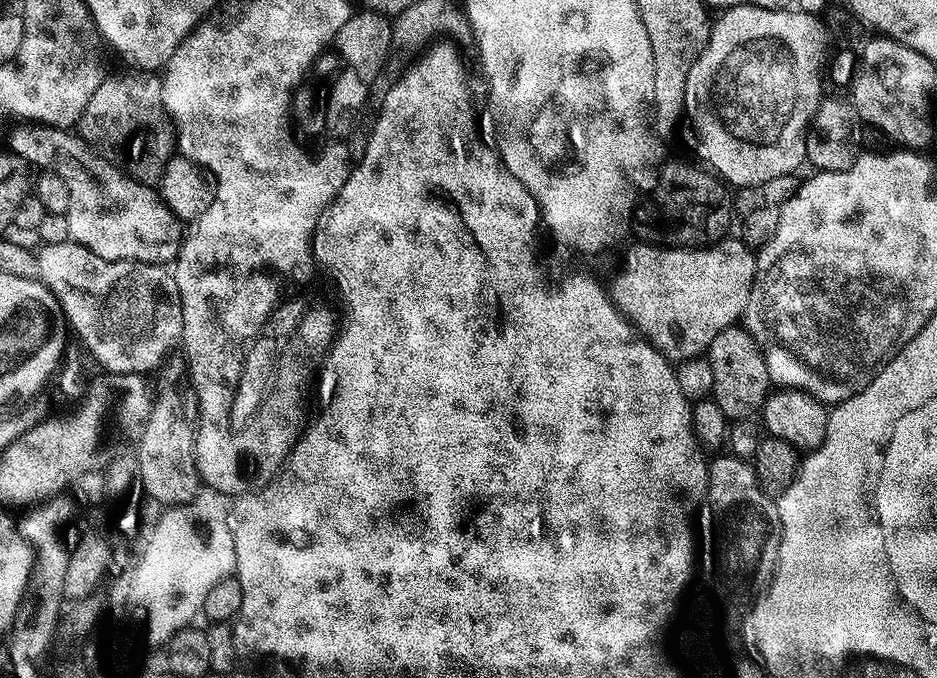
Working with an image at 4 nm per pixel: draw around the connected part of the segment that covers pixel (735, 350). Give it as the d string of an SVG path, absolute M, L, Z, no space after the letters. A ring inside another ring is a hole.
M733 326L718 333L714 342L710 342L706 359L710 374L713 375L711 399L716 401L716 405L722 410L722 414L728 416L729 421L749 419L763 409L764 401L770 395L768 371L755 341L743 327Z

